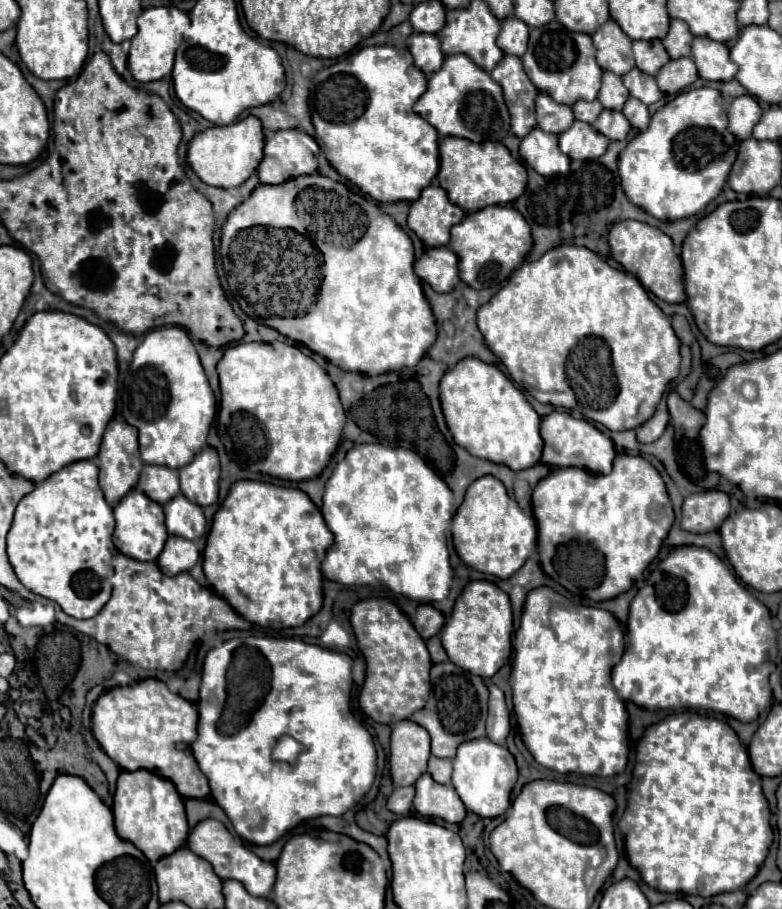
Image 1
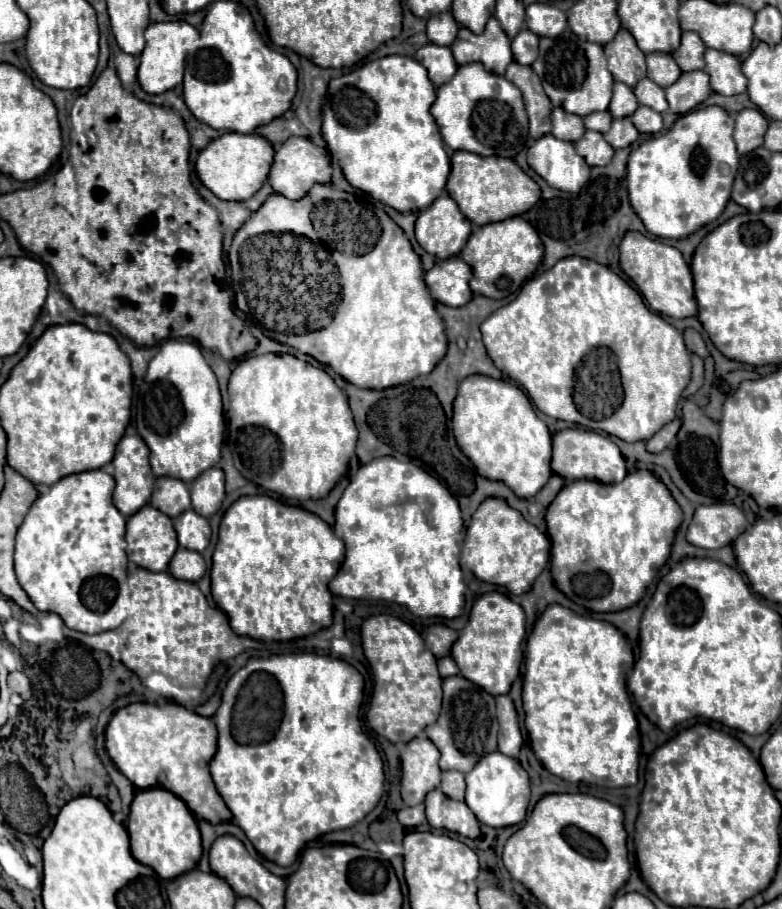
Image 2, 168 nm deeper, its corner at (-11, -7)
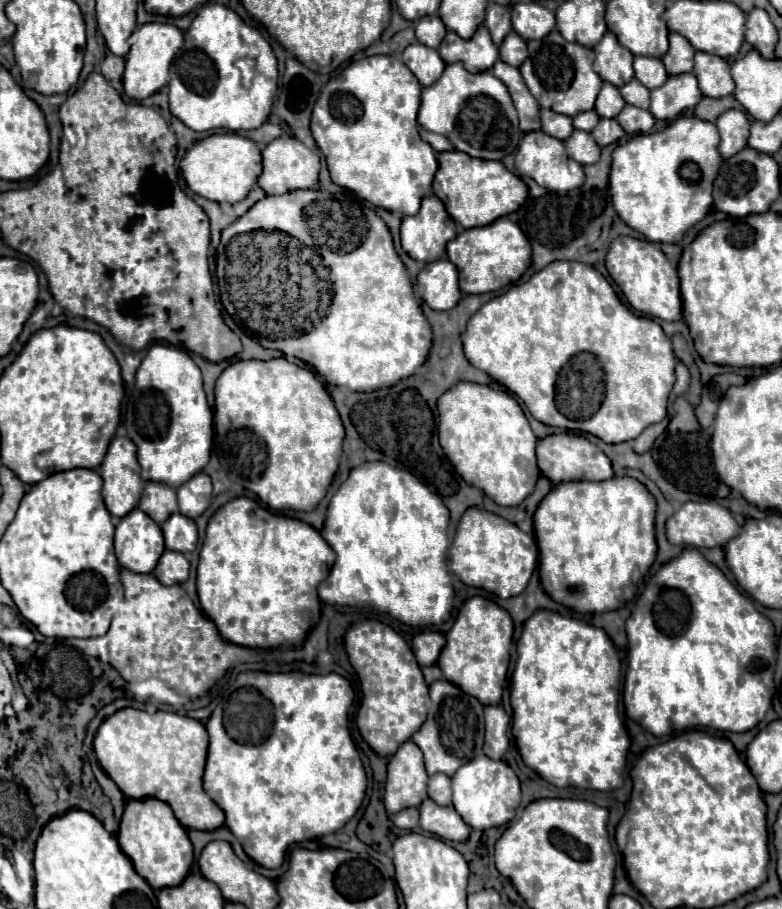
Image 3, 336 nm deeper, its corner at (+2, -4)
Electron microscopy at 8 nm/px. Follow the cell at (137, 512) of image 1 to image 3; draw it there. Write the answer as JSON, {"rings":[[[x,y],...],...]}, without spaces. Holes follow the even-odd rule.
{"rings":[[[136,507],[116,525],[114,547],[122,568],[152,573],[164,553],[164,537],[158,523]]]}

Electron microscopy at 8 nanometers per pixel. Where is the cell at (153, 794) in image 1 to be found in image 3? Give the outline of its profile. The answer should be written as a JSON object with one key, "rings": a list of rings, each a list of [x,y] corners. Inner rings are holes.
{"rings":[[[146,797],[140,801],[130,799],[126,803],[116,837],[120,849],[130,857],[134,869],[156,889],[180,885],[194,861],[188,831],[180,825],[180,821],[176,821],[172,807],[154,797]]]}

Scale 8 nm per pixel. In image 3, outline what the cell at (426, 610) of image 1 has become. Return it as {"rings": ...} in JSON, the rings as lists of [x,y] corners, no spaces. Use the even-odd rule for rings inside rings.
{"rings":[[[422,631],[412,639],[412,651],[414,651],[420,667],[436,663],[440,649],[444,647],[444,641],[446,641],[446,637],[438,631]]]}

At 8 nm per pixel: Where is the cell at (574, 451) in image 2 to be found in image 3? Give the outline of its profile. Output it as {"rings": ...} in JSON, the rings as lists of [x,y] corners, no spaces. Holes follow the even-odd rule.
{"rings":[[[570,431],[546,435],[544,439],[540,439],[536,447],[536,457],[538,457],[538,467],[542,475],[548,477],[554,485],[564,483],[564,481],[582,481],[582,479],[606,481],[614,477],[610,459],[604,455],[604,451],[596,443],[588,441],[584,435],[576,435]]]}

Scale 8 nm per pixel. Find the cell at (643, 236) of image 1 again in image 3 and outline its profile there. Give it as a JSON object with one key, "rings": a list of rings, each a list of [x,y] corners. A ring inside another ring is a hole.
{"rings":[[[620,235],[612,241],[606,255],[606,269],[612,279],[618,283],[628,303],[646,315],[664,319],[664,321],[680,321],[682,319],[682,299],[680,299],[680,281],[678,271],[666,259],[666,255],[650,241],[634,239]]]}

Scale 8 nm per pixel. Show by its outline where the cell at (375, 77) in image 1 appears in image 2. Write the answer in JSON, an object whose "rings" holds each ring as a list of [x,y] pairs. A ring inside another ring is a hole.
{"rings":[[[385,56],[329,82],[327,102],[323,106],[323,140],[327,142],[329,153],[337,156],[339,166],[353,188],[371,194],[397,212],[423,210],[443,192],[451,162],[429,112],[433,100],[435,86],[427,78],[425,68],[409,56]]]}

